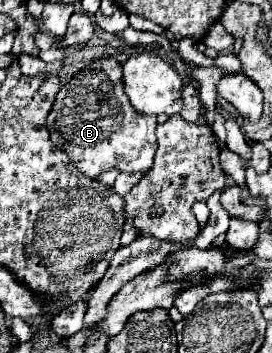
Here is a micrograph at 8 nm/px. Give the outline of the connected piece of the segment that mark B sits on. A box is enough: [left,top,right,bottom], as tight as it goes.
[46,58,156,178]

